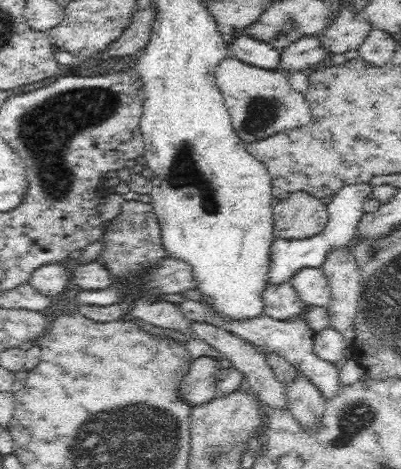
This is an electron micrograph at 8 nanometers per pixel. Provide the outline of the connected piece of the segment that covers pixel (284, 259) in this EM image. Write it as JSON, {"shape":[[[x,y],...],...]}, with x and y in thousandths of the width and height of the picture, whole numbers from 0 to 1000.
{"shape":[[[890,388],[880,394],[853,399],[833,418],[825,433],[815,435],[820,452],[818,475],[798,497],[766,510],[681,510],[676,520],[676,557],[671,557],[671,603],[703,606],[723,595],[758,569],[798,569],[820,535],[840,527],[873,525],[888,512],[893,478],[905,465],[905,429],[928,409],[918,388]]]}

